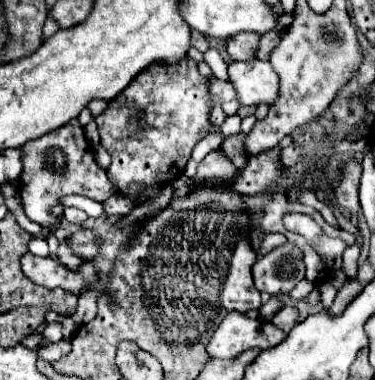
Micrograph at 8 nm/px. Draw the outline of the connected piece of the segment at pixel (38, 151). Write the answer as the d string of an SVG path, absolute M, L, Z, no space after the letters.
M75 119L65 127L59 127L57 131L51 131L49 135L35 139L33 143L25 143L21 151L23 151L23 173L19 179L19 195L23 201L25 215L49 231L53 231L59 225L59 219L53 217L49 209L57 205L63 195L77 193L103 203L105 199L109 199L109 195L117 193L117 187L113 187L105 169L97 165L93 149L85 139L85 131Z

